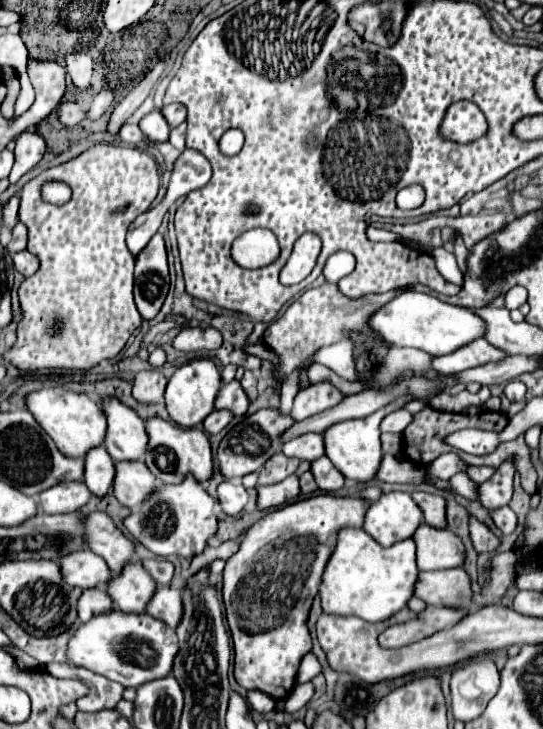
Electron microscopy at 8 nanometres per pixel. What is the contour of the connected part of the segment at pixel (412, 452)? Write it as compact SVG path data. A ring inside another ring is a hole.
M424 406L420 412L416 412L412 416L412 424L404 430L404 456L410 458L412 462L426 466L430 464L434 458L438 458L444 452L454 452L452 446L448 446L444 442L446 436L450 436L456 430L462 428L482 428L482 430L494 430L494 432L502 432L504 426L508 424L508 418L502 412L488 412L482 410L476 416L466 416L466 414L456 414L456 412L442 412L438 408L432 406Z

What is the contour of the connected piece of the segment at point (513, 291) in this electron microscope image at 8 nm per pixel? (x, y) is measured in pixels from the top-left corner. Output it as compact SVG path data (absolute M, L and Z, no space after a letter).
M514 286L506 292L506 308L514 310L518 306L522 306L526 302L526 288L522 286Z

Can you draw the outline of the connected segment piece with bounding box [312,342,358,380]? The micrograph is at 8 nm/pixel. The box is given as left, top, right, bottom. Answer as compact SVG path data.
M338 342L338 344L326 346L326 348L318 350L312 360L332 368L338 376L342 376L346 380L354 380L358 374L354 358L352 358L352 344L350 342Z

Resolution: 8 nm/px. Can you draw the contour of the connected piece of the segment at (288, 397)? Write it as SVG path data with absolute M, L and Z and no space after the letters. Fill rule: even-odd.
M290 378L286 384L280 386L280 406L278 406L278 412L280 414L288 414L292 410L292 400L298 392L298 378Z

